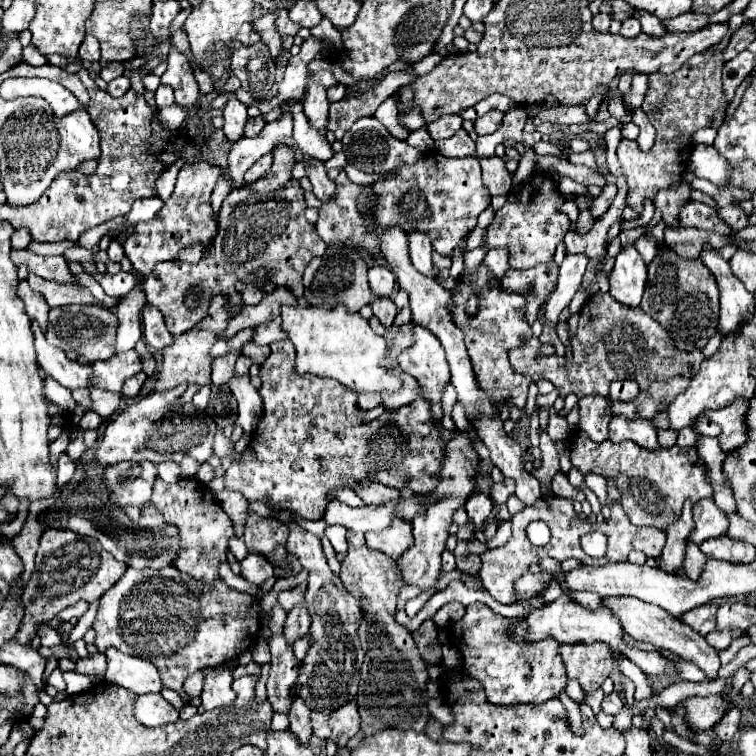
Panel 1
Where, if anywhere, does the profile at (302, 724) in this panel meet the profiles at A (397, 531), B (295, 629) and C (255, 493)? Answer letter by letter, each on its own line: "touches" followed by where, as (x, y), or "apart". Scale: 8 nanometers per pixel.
A: apart
B: apart
C: apart

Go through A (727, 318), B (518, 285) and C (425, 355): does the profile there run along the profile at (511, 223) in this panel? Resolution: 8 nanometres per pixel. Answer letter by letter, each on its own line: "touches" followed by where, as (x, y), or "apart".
A: apart
B: touches (531, 267)
C: apart

